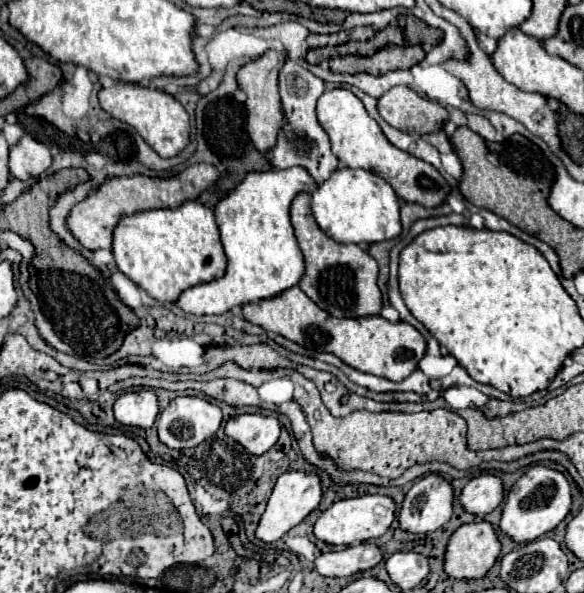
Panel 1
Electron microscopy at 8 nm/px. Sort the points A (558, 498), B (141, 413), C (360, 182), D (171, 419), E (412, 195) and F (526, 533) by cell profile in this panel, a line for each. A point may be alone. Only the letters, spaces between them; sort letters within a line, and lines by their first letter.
A F
B
C
D
E

